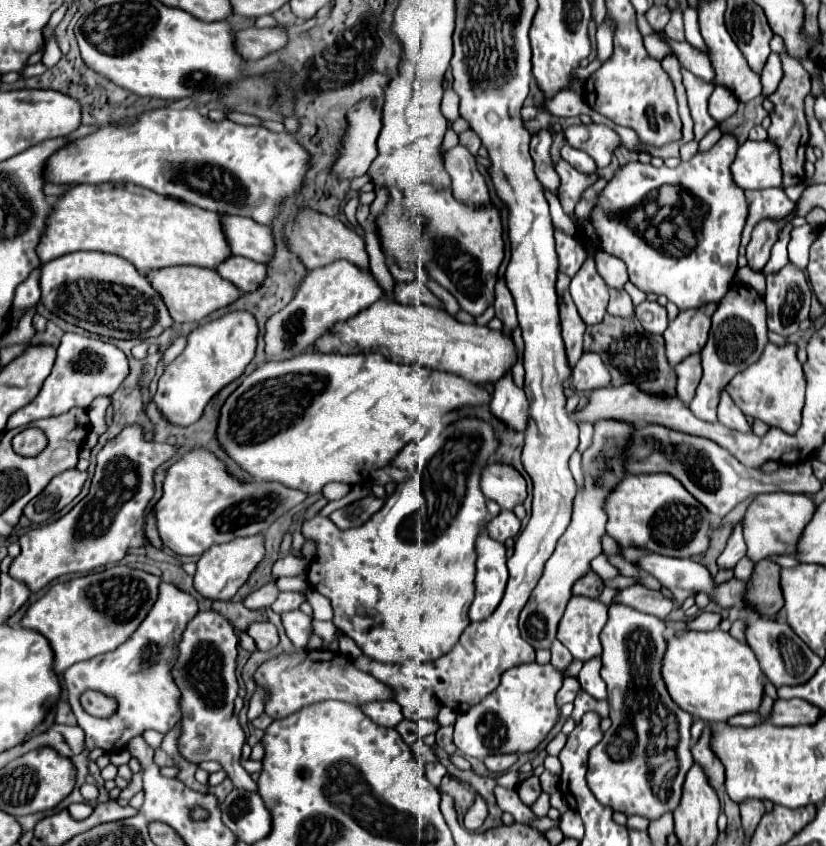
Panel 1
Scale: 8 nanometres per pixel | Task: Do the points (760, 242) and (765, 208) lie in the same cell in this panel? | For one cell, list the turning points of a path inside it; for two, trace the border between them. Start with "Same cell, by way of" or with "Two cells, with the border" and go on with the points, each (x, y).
Two cells, with the border (746, 256), (747, 245), (751, 241), (752, 232), (761, 221), (781, 222), (787, 220), (788, 214), (795, 212)

